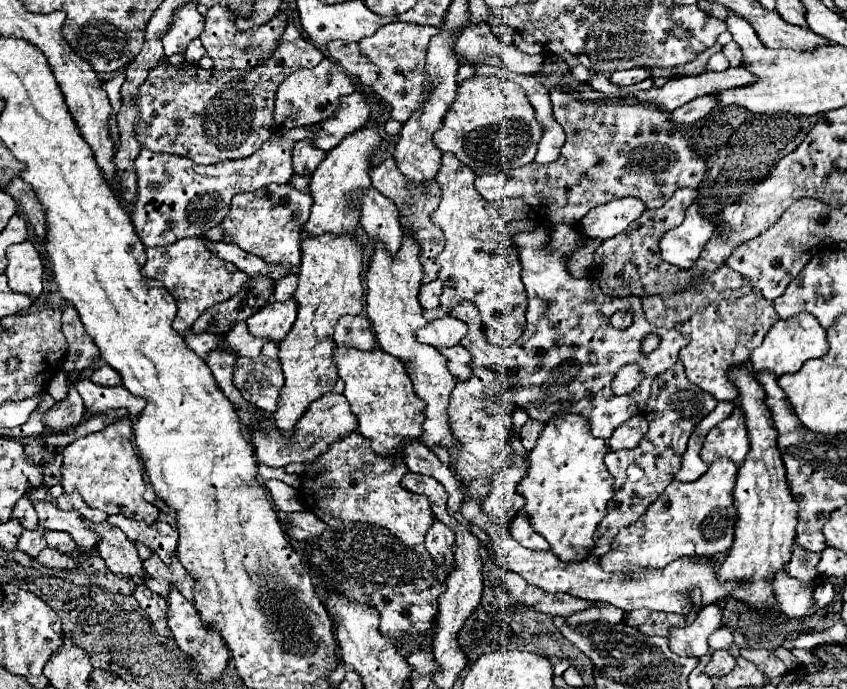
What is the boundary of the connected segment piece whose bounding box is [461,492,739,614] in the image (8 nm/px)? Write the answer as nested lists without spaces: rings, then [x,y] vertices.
[[[465,492],[465,502],[461,508],[461,514],[469,522],[477,524],[481,530],[485,528],[491,534],[489,554],[499,566],[519,574],[529,584],[533,584],[545,592],[567,592],[575,598],[583,598],[583,600],[591,600],[591,602],[607,602],[615,608],[621,608],[623,612],[629,612],[635,608],[649,608],[649,610],[659,610],[659,612],[681,614],[681,610],[685,610],[685,602],[681,602],[681,594],[685,594],[685,590],[691,590],[691,586],[701,586],[701,594],[705,594],[705,606],[717,602],[723,596],[729,596],[729,592],[739,586],[739,582],[717,580],[715,568],[709,566],[709,558],[681,558],[677,562],[671,562],[665,568],[605,572],[595,560],[571,564],[571,562],[561,562],[553,552],[525,550],[509,532],[505,532],[503,528],[499,528],[499,524],[493,524],[485,516],[481,506],[469,496],[469,492]]]

